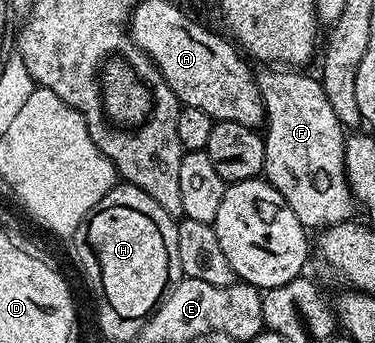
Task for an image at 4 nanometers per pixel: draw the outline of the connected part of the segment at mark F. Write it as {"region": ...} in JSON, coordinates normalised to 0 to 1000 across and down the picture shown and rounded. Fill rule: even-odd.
{"region":[[[709,195],[701,204],[701,213],[685,216],[685,227],[699,297],[709,303],[709,437],[699,478],[707,528],[747,557],[763,598],[779,606],[781,624],[819,671],[843,673],[936,641],[955,603],[923,528],[925,391],[917,367],[901,356],[896,324],[885,324],[885,300],[875,300],[875,277],[864,277],[856,233],[845,222],[824,224],[816,207],[765,207],[752,195]]]}

